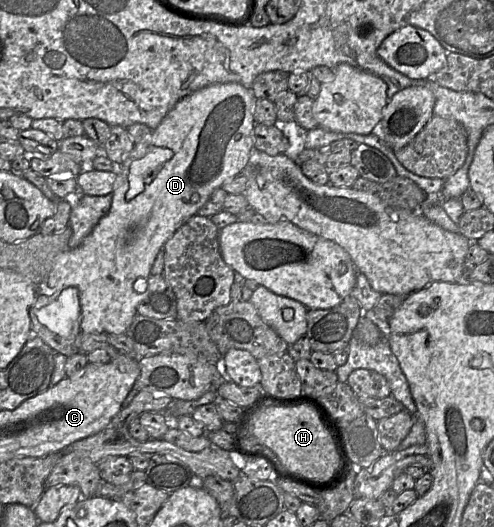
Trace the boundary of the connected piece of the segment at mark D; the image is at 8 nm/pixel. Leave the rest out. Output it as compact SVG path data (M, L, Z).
M218 83L206 86L180 99L166 114L161 123L155 129L152 129L149 135L134 144L133 149L121 164L121 172L117 175L117 179L113 185L112 202L108 213L100 219L80 246L64 251L56 258L47 279L37 286L40 294L51 296L47 298L48 301L55 299L68 287L78 289L81 307L81 332L106 334L122 334L126 332L137 314L138 305L146 297L148 278L151 276L151 269L160 249L182 224L198 213L198 210L205 204L214 190L221 188L226 181L232 180L247 166L254 149L255 100L256 98L251 88L247 88L239 83Z

